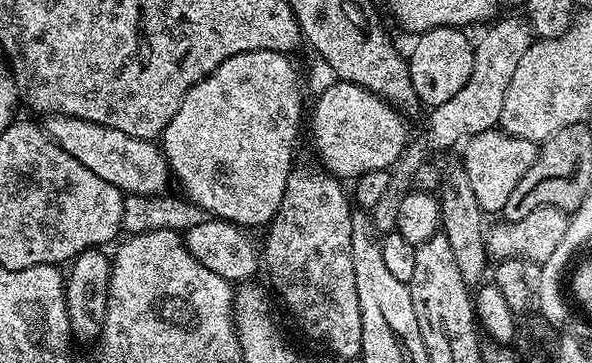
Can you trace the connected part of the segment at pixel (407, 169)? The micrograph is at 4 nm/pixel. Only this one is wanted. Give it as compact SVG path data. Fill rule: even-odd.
M525 16L506 17L498 21L482 38L477 38L474 46L474 62L472 75L468 75L468 83L448 99L448 103L435 105L429 110L430 122L426 125L424 138L411 140L400 159L389 169L388 188L380 201L370 211L370 218L377 236L383 237L395 232L400 213L400 203L409 193L414 174L424 164L429 162L432 153L440 149L450 149L453 145L461 146L471 137L480 135L484 131L495 128L500 119L500 111L504 108L504 91L508 91L508 82L520 64L524 51L533 45L536 38Z

